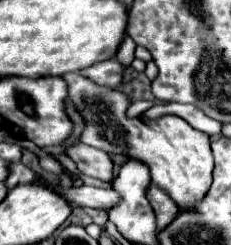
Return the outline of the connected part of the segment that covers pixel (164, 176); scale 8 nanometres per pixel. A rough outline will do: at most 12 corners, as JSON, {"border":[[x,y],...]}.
{"border":[[65,74],[79,142],[141,160],[177,206],[211,186],[207,134],[179,116],[129,118],[121,90]]}

